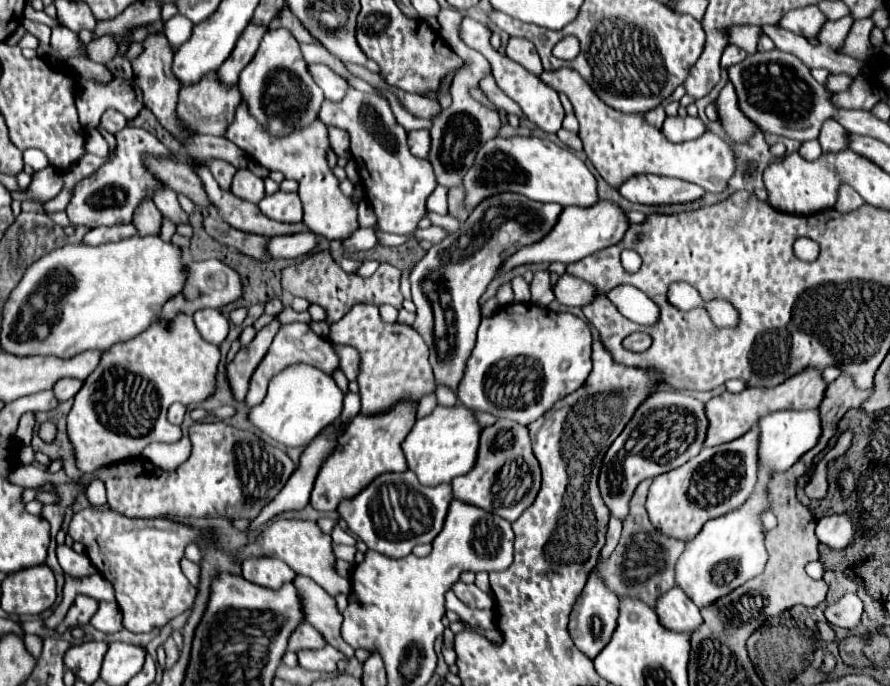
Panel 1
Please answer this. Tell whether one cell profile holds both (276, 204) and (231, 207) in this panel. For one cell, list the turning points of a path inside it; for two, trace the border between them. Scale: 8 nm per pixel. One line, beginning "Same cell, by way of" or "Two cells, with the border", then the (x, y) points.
Two cells, with the border (257, 204), (262, 214), (272, 220), (287, 223), (303, 221)

